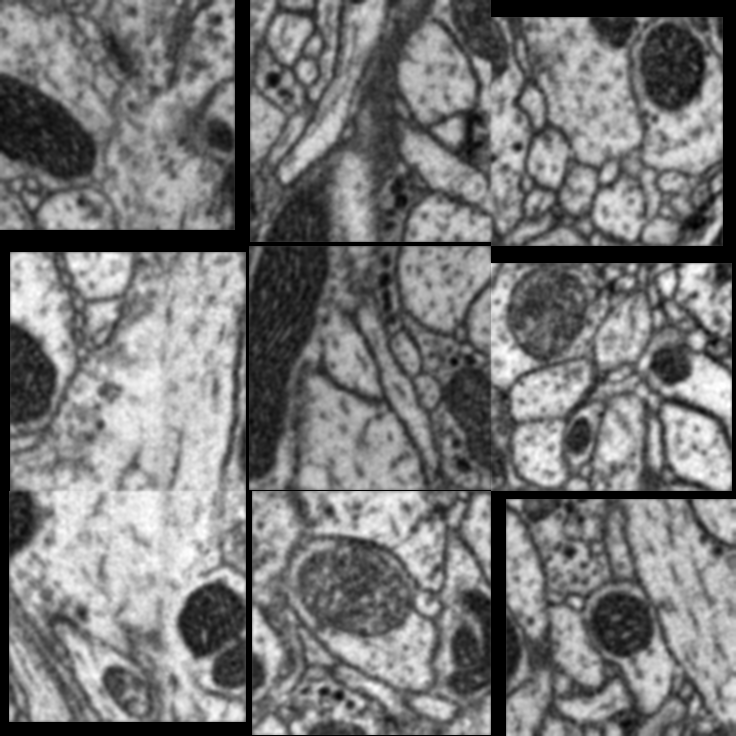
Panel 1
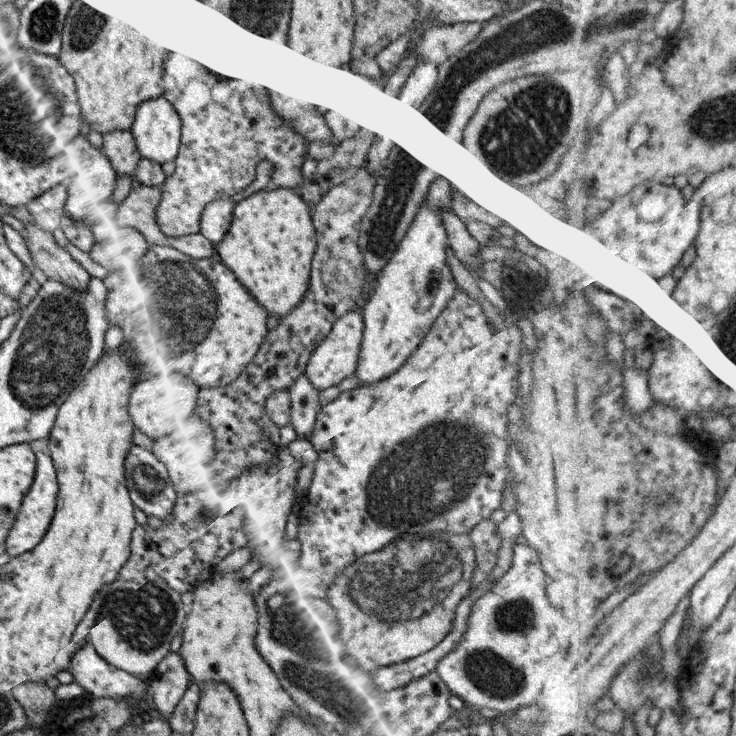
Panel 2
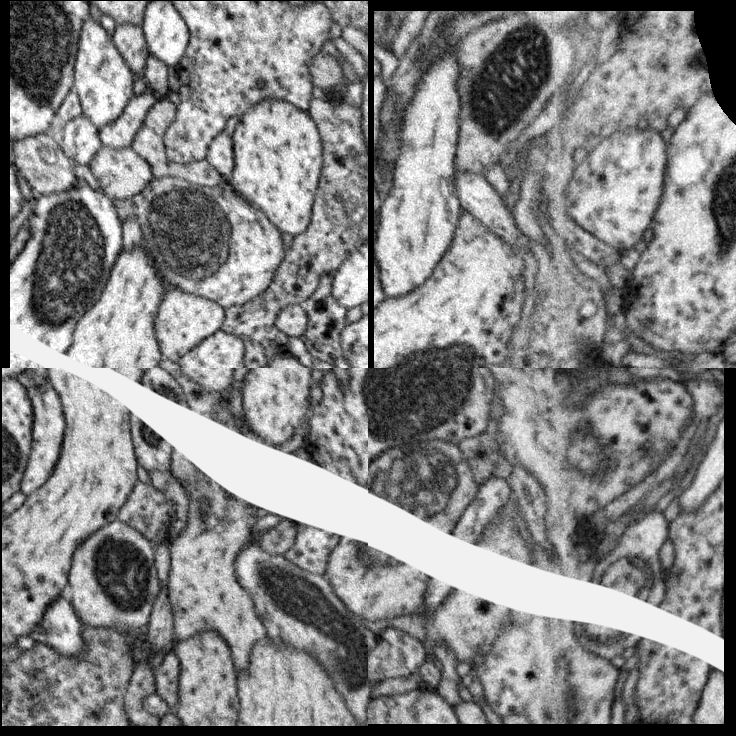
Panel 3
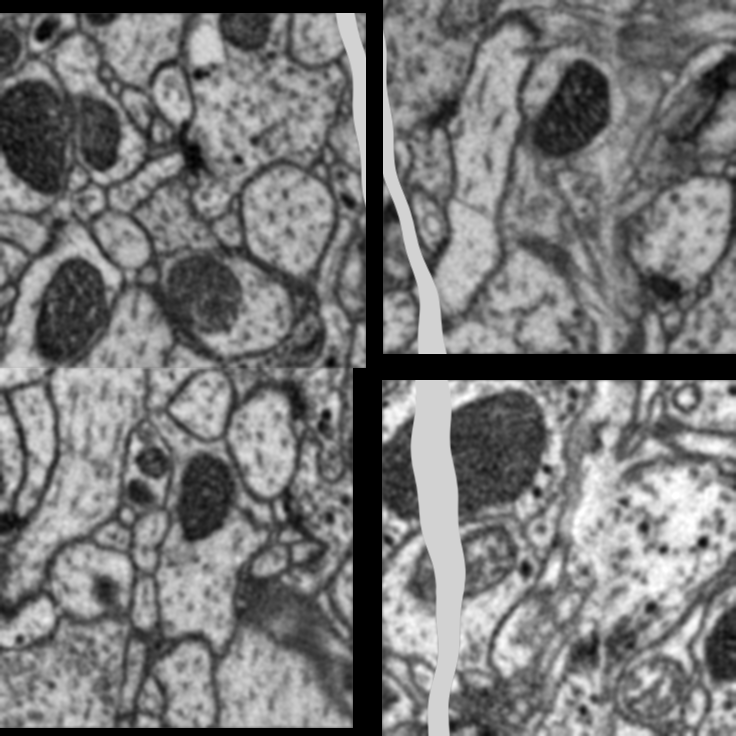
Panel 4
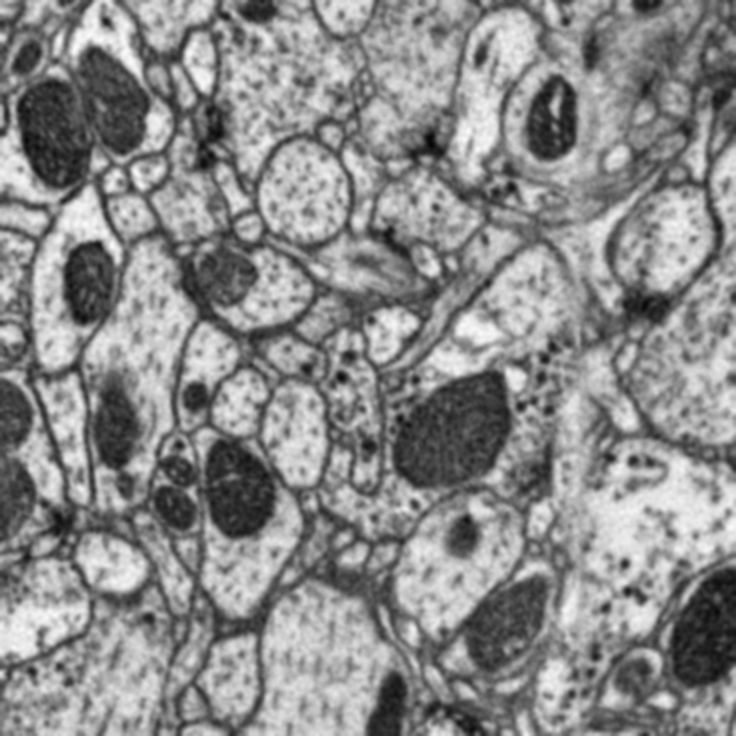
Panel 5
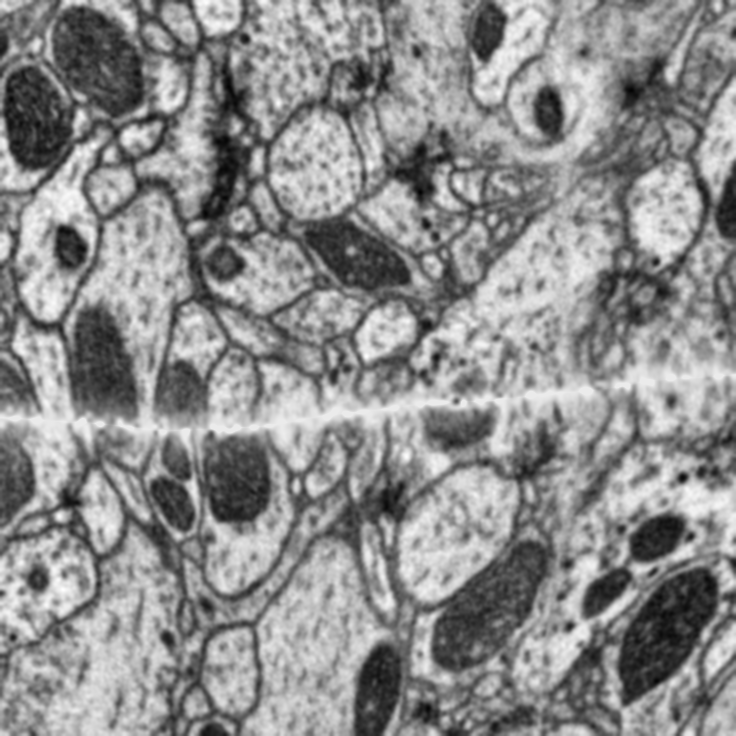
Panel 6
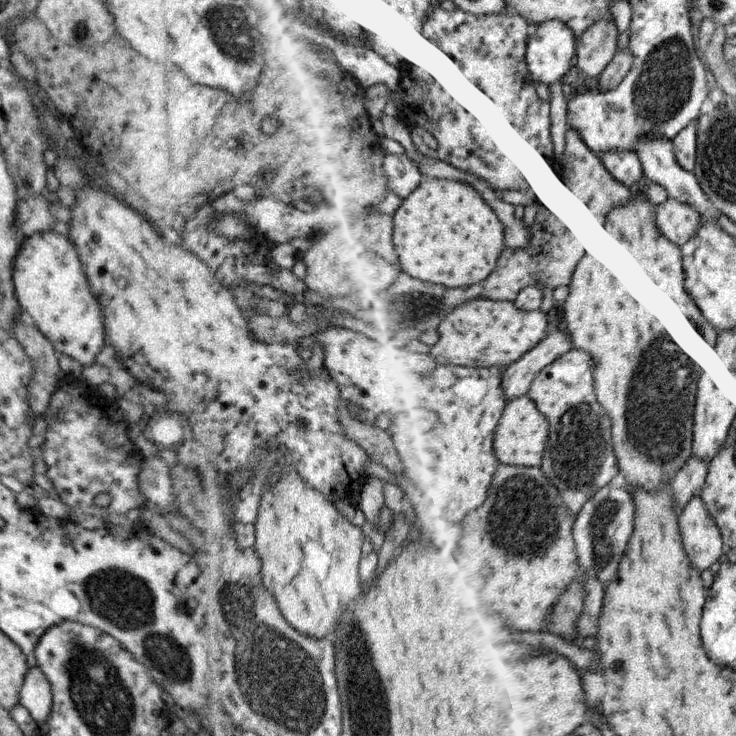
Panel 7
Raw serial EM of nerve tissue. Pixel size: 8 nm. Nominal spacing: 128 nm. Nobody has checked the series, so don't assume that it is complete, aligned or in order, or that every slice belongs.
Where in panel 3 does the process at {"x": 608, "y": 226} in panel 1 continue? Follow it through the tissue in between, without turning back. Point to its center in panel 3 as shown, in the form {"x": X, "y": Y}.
{"x": 105, "y": 81}

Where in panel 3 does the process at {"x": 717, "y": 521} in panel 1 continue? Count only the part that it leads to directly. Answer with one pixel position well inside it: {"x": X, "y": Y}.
{"x": 48, "y": 427}

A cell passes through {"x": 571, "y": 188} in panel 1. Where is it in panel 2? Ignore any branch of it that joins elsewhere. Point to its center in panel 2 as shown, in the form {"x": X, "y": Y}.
{"x": 120, "y": 146}

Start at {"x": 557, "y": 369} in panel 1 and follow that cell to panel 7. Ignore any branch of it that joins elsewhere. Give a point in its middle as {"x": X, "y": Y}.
{"x": 576, "y": 455}

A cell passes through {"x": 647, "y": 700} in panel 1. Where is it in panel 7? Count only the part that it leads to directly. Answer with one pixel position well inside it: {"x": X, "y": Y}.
{"x": 699, "y": 537}

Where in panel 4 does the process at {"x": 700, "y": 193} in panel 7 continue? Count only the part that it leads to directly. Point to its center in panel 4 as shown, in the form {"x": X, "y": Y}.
{"x": 65, "y": 301}

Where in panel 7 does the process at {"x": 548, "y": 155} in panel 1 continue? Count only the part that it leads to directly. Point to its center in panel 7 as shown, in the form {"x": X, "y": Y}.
{"x": 549, "y": 48}

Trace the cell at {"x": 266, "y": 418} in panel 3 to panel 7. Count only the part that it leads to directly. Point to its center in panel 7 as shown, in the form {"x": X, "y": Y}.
{"x": 457, "y": 454}

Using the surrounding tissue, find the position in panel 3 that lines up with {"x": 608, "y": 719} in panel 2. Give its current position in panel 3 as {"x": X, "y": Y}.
{"x": 584, "y": 663}

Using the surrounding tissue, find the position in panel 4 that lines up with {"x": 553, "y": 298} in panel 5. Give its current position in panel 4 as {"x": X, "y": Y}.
{"x": 584, "y": 282}

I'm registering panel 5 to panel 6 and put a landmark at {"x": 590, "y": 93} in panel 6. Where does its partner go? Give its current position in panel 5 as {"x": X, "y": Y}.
{"x": 607, "y": 101}

